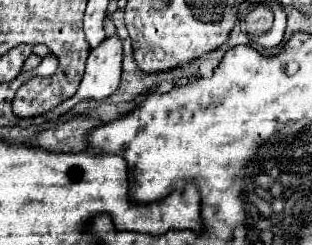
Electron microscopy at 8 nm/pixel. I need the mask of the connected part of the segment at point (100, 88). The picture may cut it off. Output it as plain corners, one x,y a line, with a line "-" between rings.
119,35
107,37
99,47
91,49
85,75
77,87
77,93
71,99
65,99
57,109
51,109
49,113
41,115
43,123
45,119
57,119
63,113
67,113
77,101
83,99
105,99
119,87
121,81
121,61
123,61
123,45

